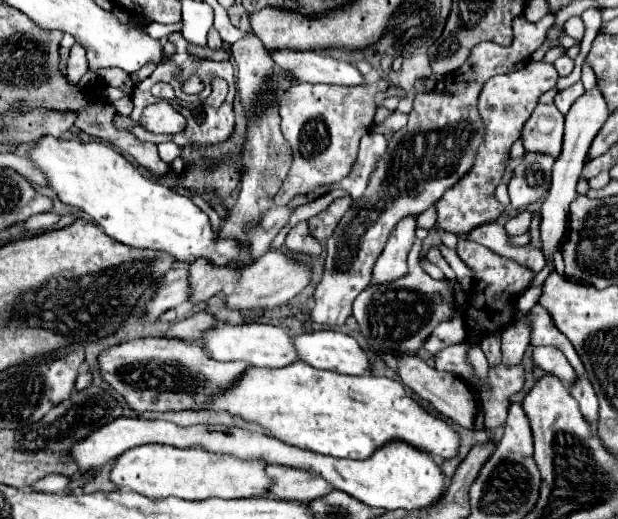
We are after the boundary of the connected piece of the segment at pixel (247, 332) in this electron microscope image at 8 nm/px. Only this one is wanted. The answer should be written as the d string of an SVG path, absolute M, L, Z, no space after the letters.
M218 324L216 328L204 334L200 344L204 344L208 352L216 356L216 360L244 360L260 368L284 368L300 360L292 336L288 336L284 328L270 324Z

